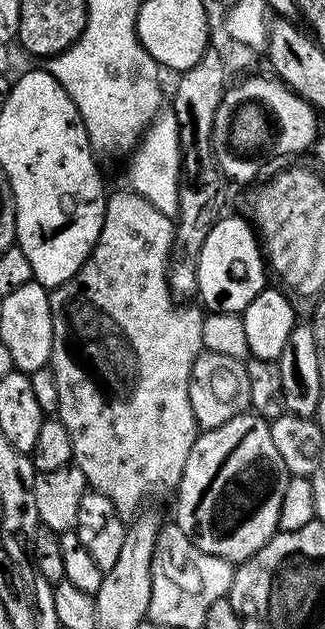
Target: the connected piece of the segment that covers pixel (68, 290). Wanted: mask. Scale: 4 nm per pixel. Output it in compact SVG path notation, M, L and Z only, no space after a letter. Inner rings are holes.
M122 188L108 193L105 204L105 220L101 224L101 236L97 236L97 244L93 252L85 260L85 264L65 284L54 287L50 291L51 311L53 312L53 352L49 363L57 380L57 396L59 397L59 412L57 417L69 428L69 436L73 440L75 453L73 464L81 468L88 487L113 500L117 512L125 520L134 519L141 510L139 501L150 492L154 486L178 487L185 460L189 460L189 452L197 437L197 427L193 408L189 408L189 372L193 372L193 360L204 350L202 342L202 324L204 311L195 304L177 304L167 283L167 264L171 256L171 247L175 244L175 222L163 214L149 200L130 188Z

